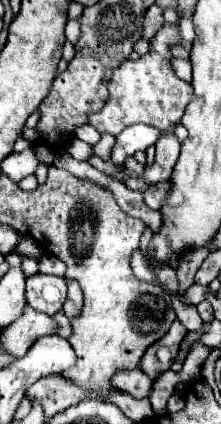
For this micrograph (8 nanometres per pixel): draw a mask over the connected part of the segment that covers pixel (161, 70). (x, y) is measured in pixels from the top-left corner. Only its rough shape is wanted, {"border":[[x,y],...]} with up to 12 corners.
{"border":[[165,22],[151,50],[125,60],[103,110],[87,114],[101,134],[181,122],[191,84],[171,64],[179,24]]}

